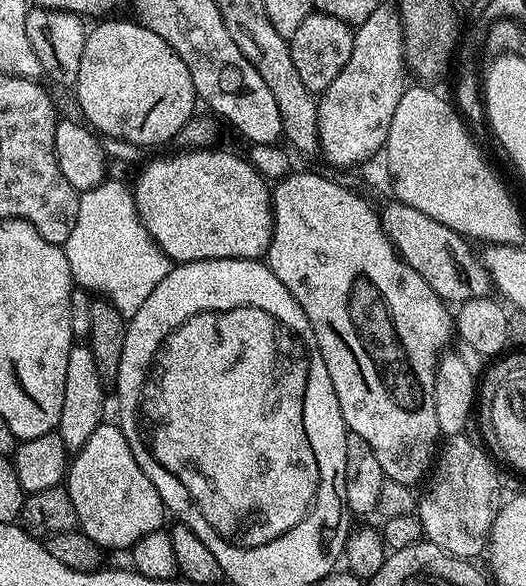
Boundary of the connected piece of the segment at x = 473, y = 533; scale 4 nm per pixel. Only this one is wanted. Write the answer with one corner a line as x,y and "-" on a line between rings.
465,434
450,437
442,445
430,482
417,502
419,524
428,543
470,560
486,549
492,522
501,506
499,476
489,460
488,451

